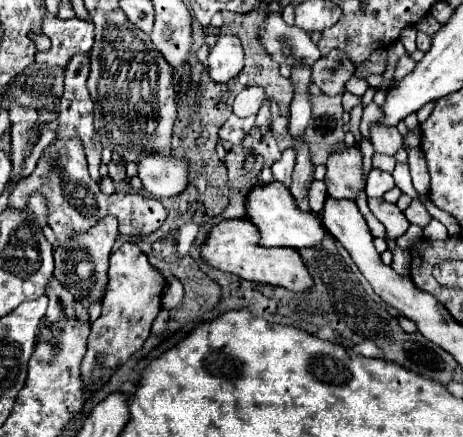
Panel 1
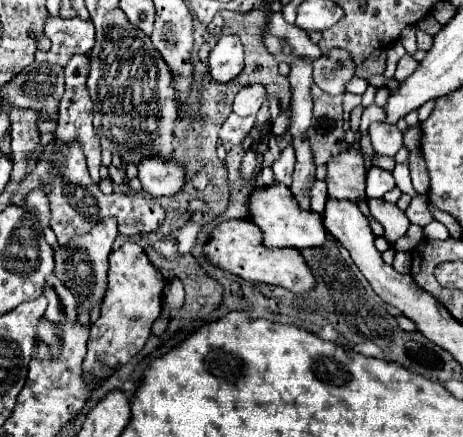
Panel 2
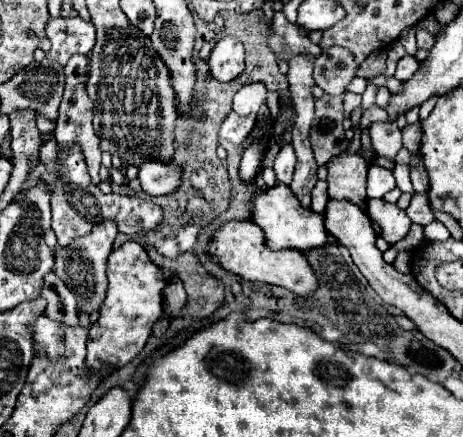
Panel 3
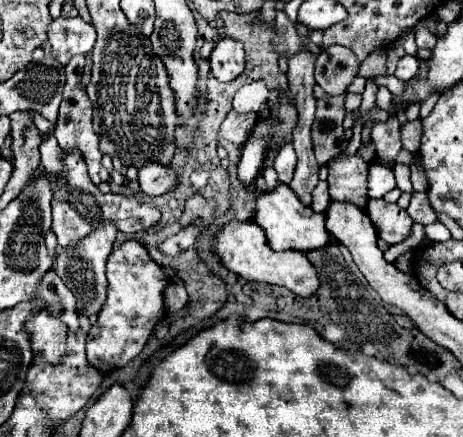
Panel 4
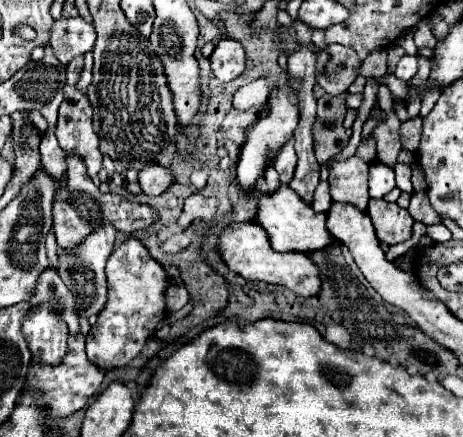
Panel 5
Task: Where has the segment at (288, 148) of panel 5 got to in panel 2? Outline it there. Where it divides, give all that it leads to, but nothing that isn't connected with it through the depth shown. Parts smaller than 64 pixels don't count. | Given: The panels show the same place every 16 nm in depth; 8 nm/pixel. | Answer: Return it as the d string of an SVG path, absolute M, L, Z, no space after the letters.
M288 146L286 150L282 150L280 158L272 164L272 172L274 172L276 182L282 182L288 186L292 172L294 172L294 164L296 164L296 154L294 154L294 148Z

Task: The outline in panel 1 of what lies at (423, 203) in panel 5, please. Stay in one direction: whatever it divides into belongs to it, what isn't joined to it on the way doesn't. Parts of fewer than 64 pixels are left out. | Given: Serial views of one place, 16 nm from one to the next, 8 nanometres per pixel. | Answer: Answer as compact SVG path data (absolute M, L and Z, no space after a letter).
M412 200L412 204L404 210L404 216L408 218L410 224L416 224L420 228L426 228L428 222L432 220L432 216L426 212L424 204L420 204L420 200Z

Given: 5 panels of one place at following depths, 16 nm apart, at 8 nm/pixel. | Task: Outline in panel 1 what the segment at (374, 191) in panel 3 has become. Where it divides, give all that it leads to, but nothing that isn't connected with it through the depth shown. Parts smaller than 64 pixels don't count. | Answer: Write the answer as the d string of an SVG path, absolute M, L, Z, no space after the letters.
M372 170L366 182L366 194L368 196L382 196L384 192L388 192L390 188L394 188L394 178L388 172L382 170Z

